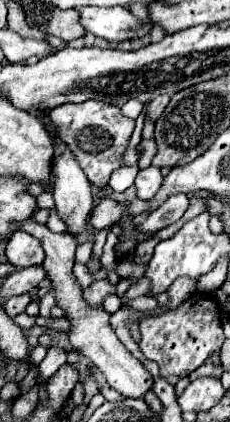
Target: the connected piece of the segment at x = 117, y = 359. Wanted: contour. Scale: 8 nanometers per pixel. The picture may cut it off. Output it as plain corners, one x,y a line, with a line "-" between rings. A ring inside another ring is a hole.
29,217
23,223
19,223
17,229
37,237
41,241
43,249
45,249
43,269
49,273
49,281
53,283
57,305
65,311
65,317
71,321
71,331
69,331
71,345
81,355
89,357
101,369
101,373
105,375
107,383
115,391
119,391
123,397
135,397
135,399
143,397
151,389
151,383
153,383
151,375
143,369
143,365
117,339
117,335
113,333
113,329
109,325
109,315
103,311
103,307
89,307
89,305
85,305
85,301
81,297
81,287
77,285
77,281
73,277
77,239
73,235
69,235
69,233
53,233
53,231
49,231
49,227
35,223
33,217

